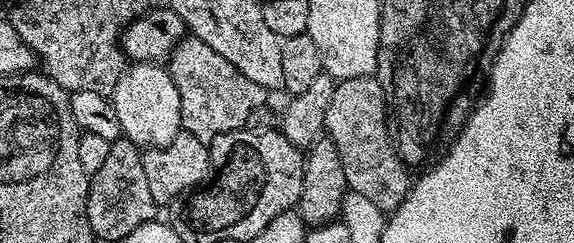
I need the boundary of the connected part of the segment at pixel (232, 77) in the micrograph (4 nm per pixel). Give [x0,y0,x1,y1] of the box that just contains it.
[169,37,269,144]

